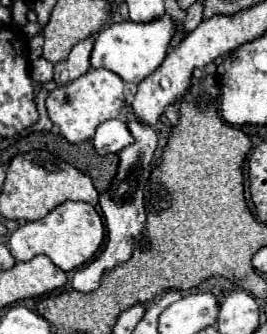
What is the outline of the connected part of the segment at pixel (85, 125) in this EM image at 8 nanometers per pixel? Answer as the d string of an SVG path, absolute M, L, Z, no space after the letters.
M89 69L79 79L57 87L47 97L49 119L59 127L69 143L81 143L95 135L95 129L109 119L115 119L125 105L125 81L109 69Z

